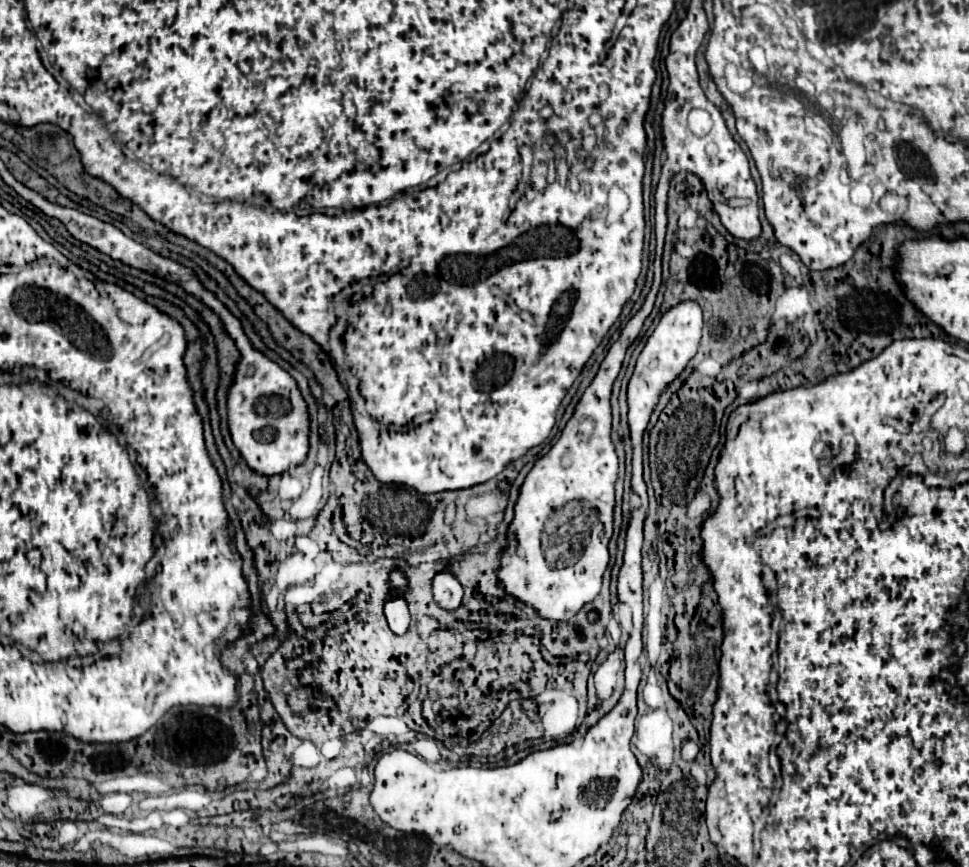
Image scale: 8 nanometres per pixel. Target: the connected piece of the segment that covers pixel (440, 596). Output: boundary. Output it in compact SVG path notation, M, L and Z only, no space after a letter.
M448 572L436 574L432 592L434 592L436 604L444 610L456 610L462 602L462 585L453 574Z

